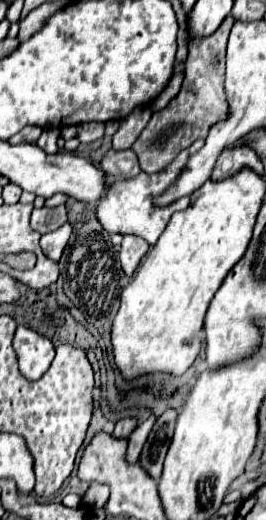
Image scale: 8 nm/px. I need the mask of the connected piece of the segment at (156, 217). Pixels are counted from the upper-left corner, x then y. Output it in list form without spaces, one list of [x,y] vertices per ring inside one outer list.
[[[196,140],[190,148],[182,150],[164,170],[160,170],[158,174],[146,174],[146,172],[140,172],[136,178],[130,178],[130,180],[116,180],[112,186],[108,186],[106,194],[98,200],[96,204],[96,218],[98,222],[102,224],[102,228],[110,234],[134,234],[134,236],[140,236],[144,238],[149,245],[154,245],[163,231],[165,230],[172,214],[180,210],[186,209],[190,204],[190,197],[185,196],[178,199],[178,202],[174,202],[169,205],[169,211],[159,211],[159,208],[154,206],[154,199],[158,197],[158,194],[162,190],[166,190],[166,186],[170,182],[174,182],[174,178],[180,174],[182,166],[186,164],[186,158],[194,152],[194,150],[200,150],[204,146],[204,140]]]

